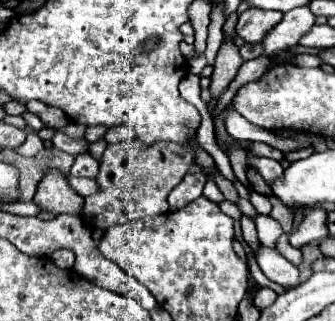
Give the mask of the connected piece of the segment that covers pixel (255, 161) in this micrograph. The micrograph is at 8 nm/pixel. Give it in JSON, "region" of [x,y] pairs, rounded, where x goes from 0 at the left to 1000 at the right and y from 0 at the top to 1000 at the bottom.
{"region":[[[737,480],[737,523],[773,536],[797,573],[815,573],[827,555],[845,548],[845,517],[827,498],[761,486],[761,480]]]}

